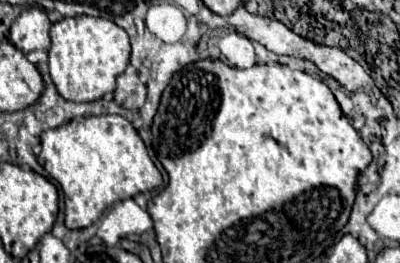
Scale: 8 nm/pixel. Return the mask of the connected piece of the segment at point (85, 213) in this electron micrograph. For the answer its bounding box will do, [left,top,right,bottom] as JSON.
[38,115,162,229]

